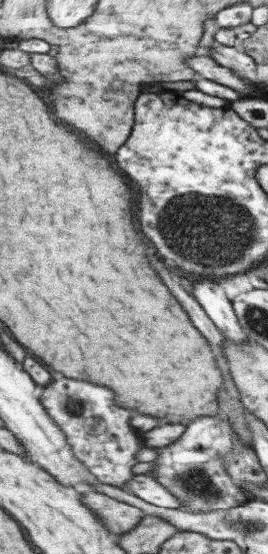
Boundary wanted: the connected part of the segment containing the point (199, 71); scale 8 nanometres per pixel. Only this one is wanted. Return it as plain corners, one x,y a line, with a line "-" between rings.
200,54
199,56
190,56
189,65
191,69
195,69
197,77
211,82
226,86
227,88
236,90
246,96
249,95
251,89
249,82
246,82
230,68
218,65
211,57

